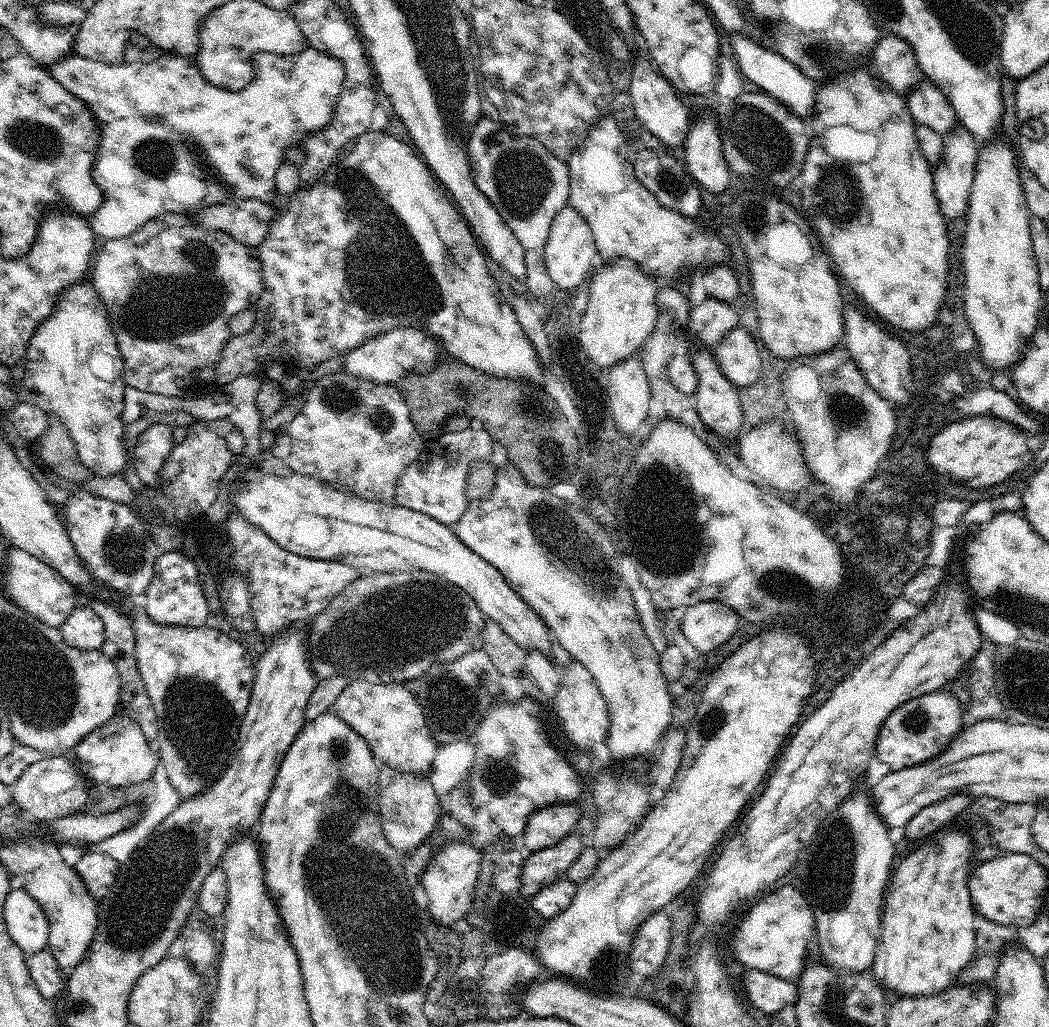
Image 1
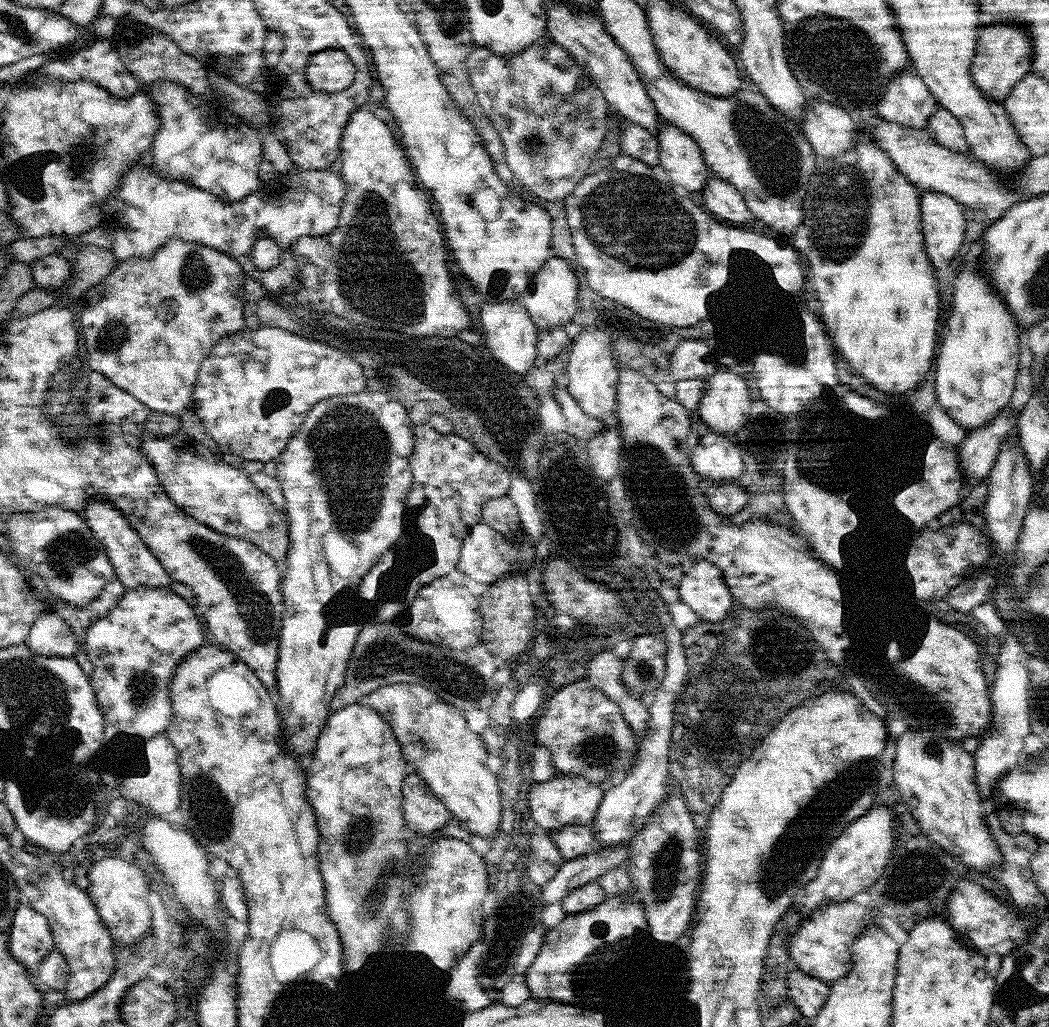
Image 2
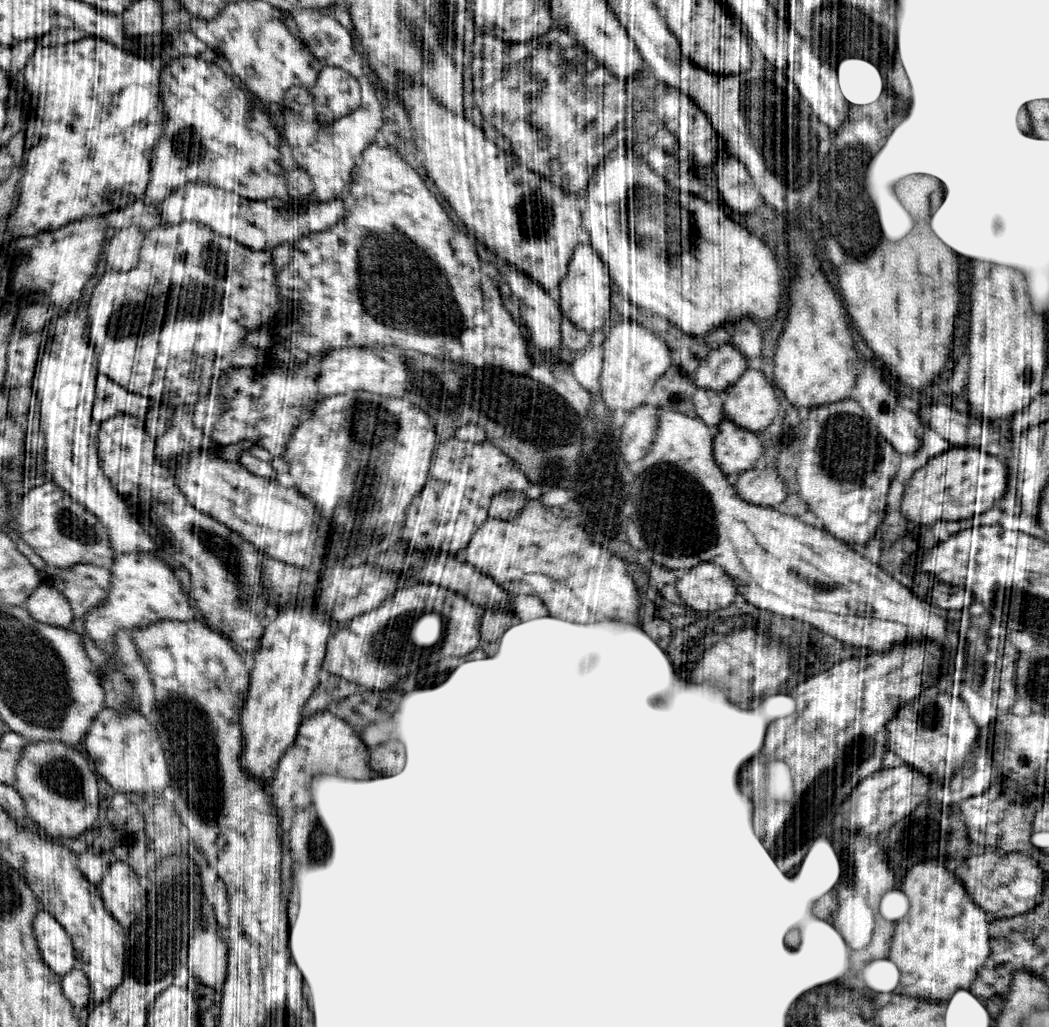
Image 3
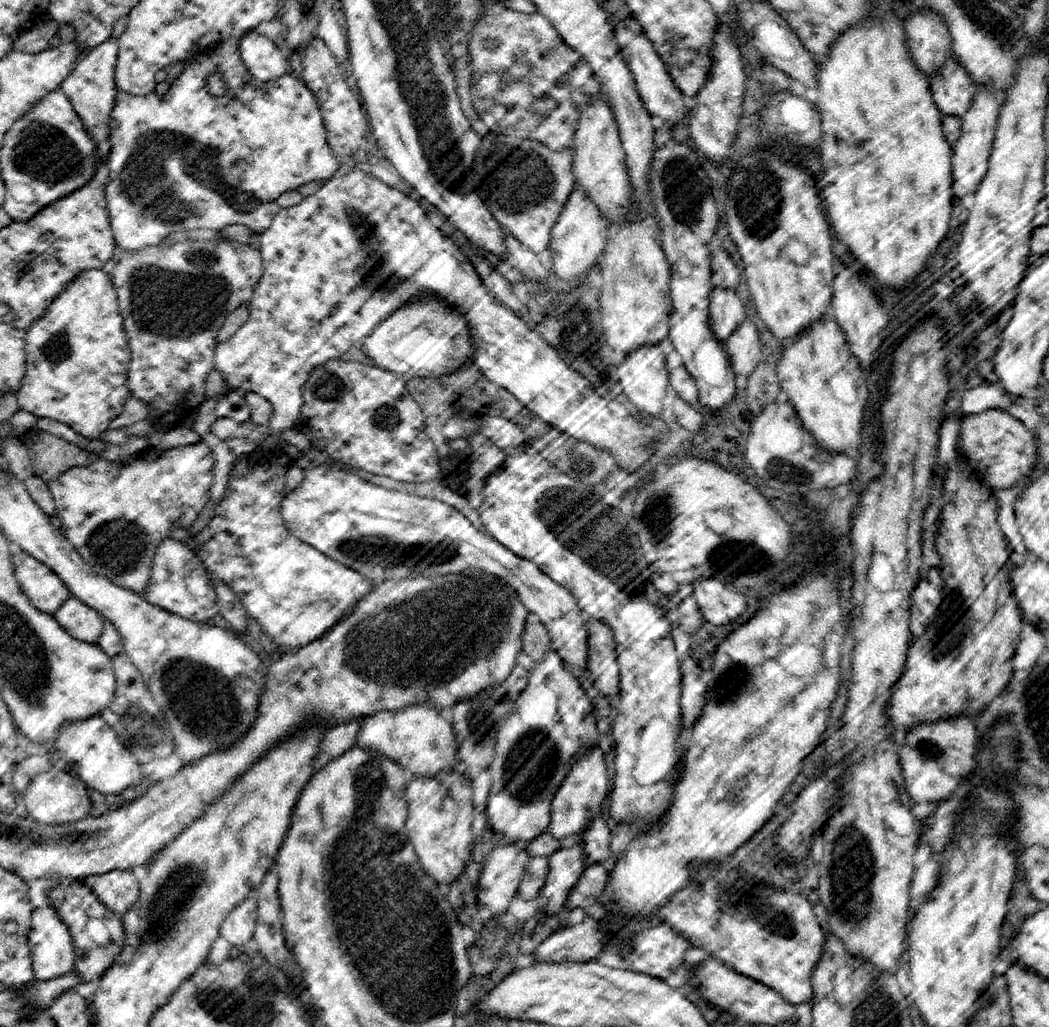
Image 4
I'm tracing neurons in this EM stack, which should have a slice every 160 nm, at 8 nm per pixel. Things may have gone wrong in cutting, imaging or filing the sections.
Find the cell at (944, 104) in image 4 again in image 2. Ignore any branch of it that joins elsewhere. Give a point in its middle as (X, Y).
(948, 130)

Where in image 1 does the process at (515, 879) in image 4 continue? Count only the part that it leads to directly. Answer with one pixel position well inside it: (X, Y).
(450, 884)

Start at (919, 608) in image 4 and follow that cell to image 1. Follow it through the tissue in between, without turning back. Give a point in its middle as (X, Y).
(920, 589)

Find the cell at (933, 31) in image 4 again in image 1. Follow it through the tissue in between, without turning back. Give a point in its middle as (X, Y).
(895, 58)

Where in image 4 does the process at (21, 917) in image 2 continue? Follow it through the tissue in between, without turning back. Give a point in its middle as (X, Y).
(52, 952)

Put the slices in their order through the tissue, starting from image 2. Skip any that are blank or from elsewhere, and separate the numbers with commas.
2, 3, 1, 4

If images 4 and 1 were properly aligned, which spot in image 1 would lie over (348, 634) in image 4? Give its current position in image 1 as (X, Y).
(311, 630)

